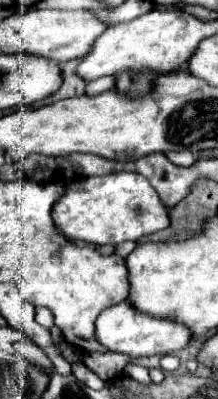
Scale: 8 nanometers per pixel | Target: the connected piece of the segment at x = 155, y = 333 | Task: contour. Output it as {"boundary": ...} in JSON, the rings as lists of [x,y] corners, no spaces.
{"boundary":[[[120,302],[116,306],[106,308],[98,320],[96,320],[96,340],[110,352],[126,354],[130,358],[144,358],[144,356],[164,356],[164,354],[176,354],[178,350],[186,348],[190,340],[190,332],[184,326],[172,324],[168,320],[158,320],[146,314],[140,314],[126,302]]]}

